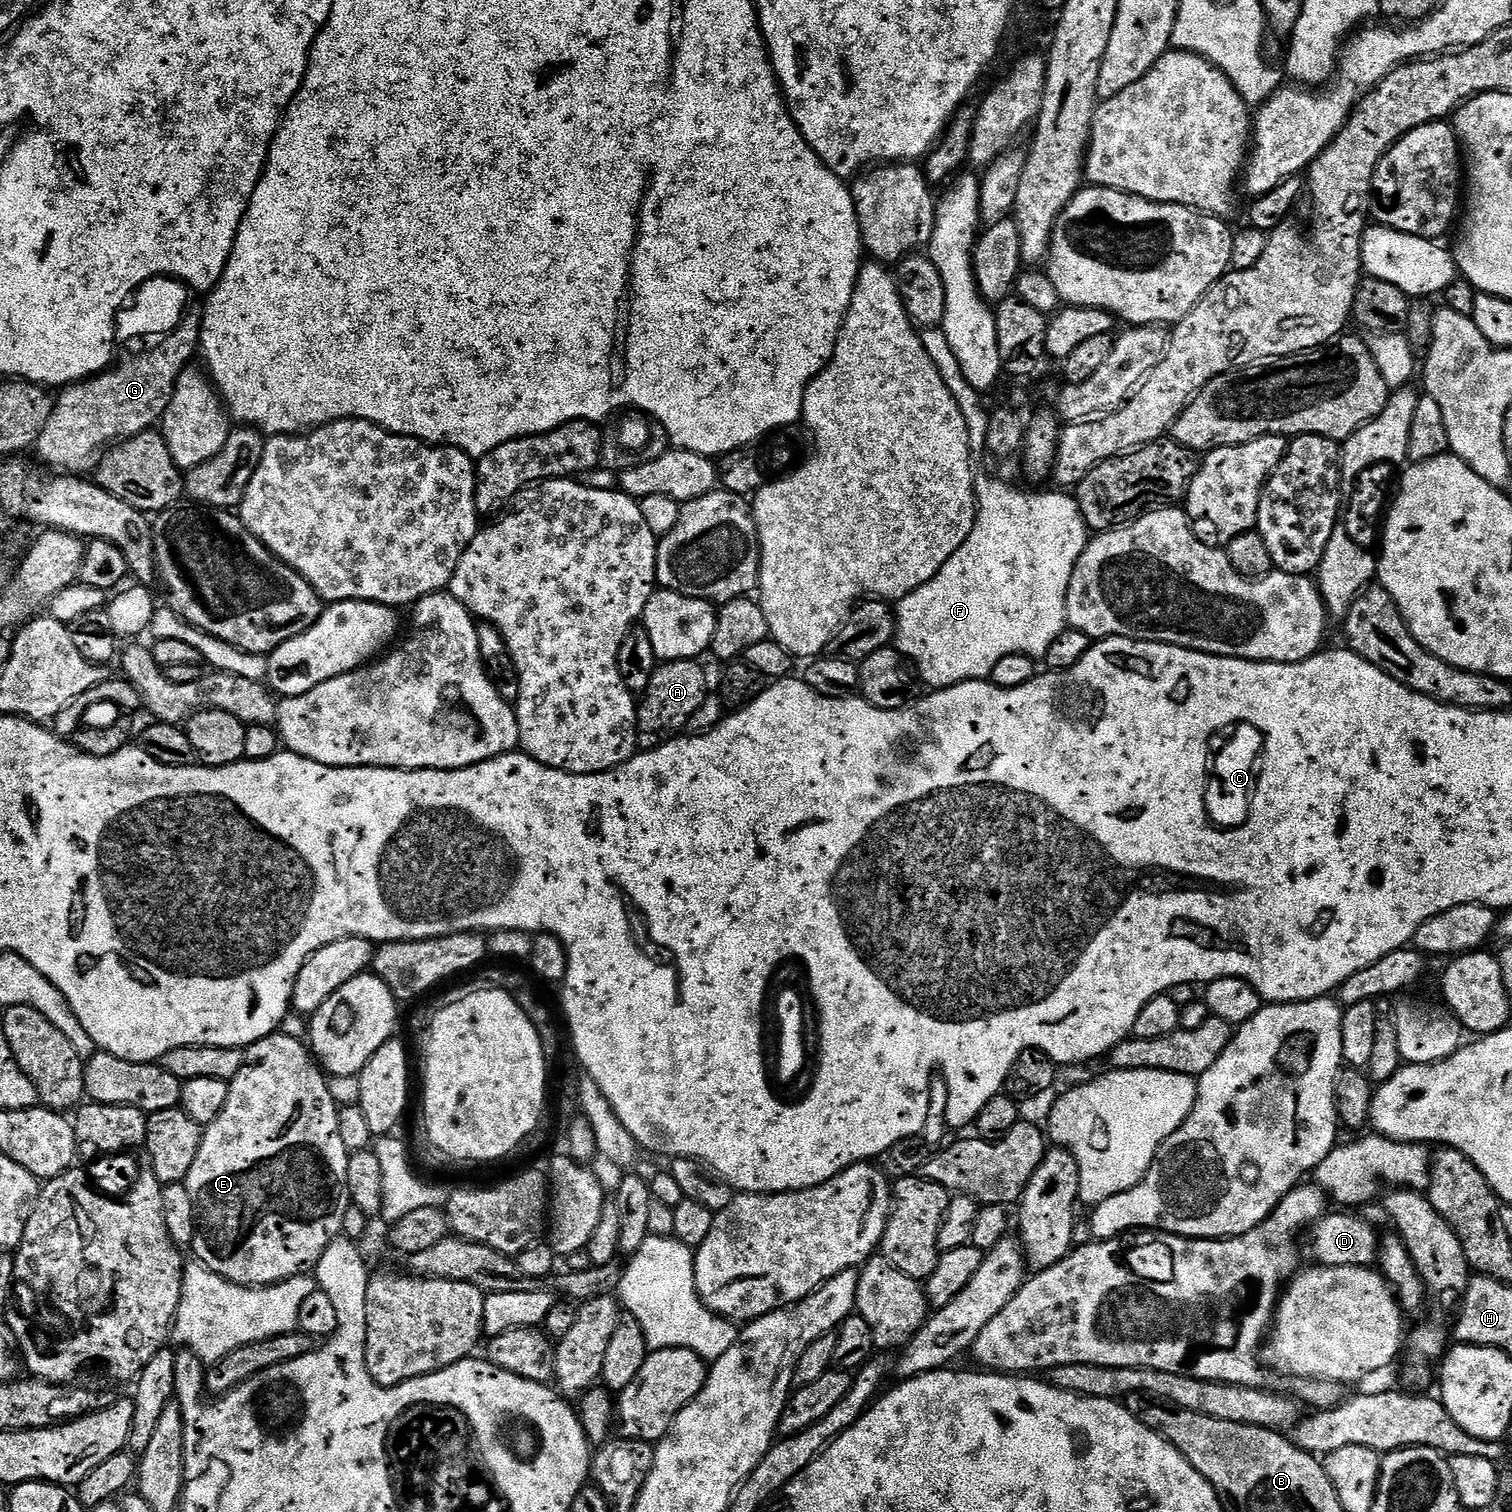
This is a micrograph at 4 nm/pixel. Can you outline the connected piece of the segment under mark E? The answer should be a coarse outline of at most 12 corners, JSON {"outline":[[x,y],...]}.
{"outline":[[248,1045],[186,1183],[195,1259],[263,1288],[352,1207],[309,1045]]}

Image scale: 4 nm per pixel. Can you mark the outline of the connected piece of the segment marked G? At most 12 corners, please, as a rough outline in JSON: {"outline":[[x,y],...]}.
{"outline":[[189,311],[156,352],[67,385],[39,463],[88,474],[155,429],[197,355]]}

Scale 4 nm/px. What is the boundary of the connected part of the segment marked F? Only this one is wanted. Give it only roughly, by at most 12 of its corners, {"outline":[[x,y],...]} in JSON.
{"outline":[[977,471],[970,538],[895,605],[929,685],[1042,658],[1090,539],[1075,495]]}

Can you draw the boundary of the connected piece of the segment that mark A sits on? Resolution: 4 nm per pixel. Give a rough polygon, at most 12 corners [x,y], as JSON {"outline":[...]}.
{"outline":[[699,659],[656,667],[636,709],[636,742],[657,748],[709,699]]}

